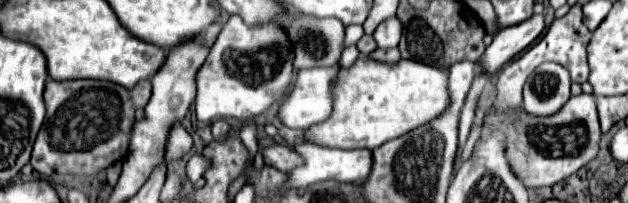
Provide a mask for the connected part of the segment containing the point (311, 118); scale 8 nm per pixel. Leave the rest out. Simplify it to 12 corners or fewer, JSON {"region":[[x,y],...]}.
{"region":[[339,67],[299,69],[279,119],[307,129],[331,113]]}

